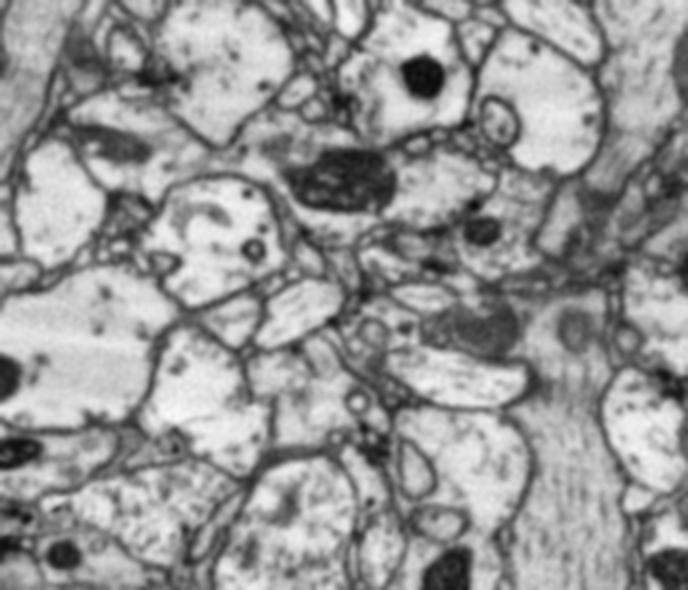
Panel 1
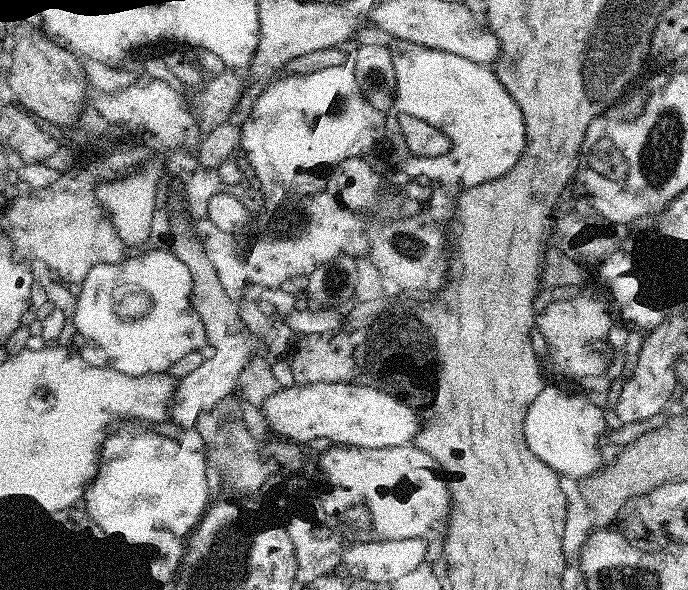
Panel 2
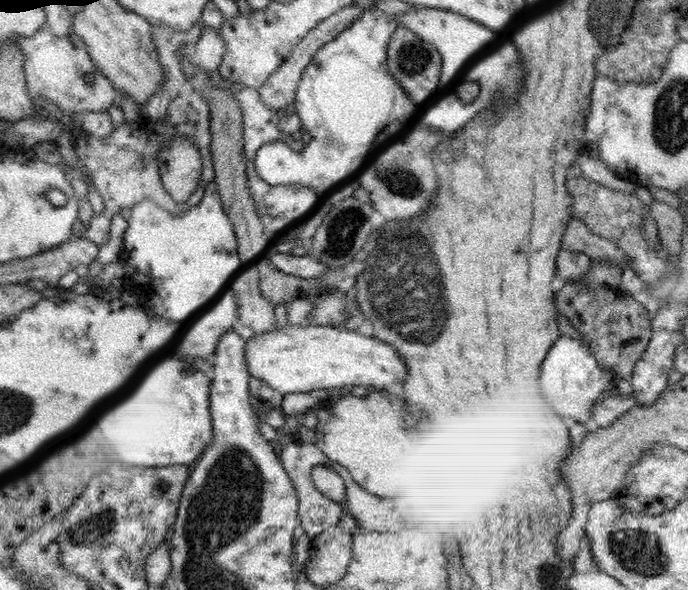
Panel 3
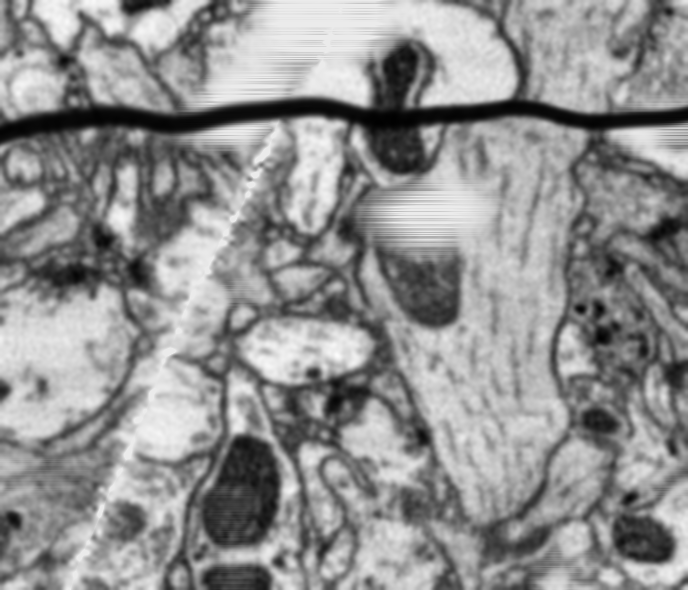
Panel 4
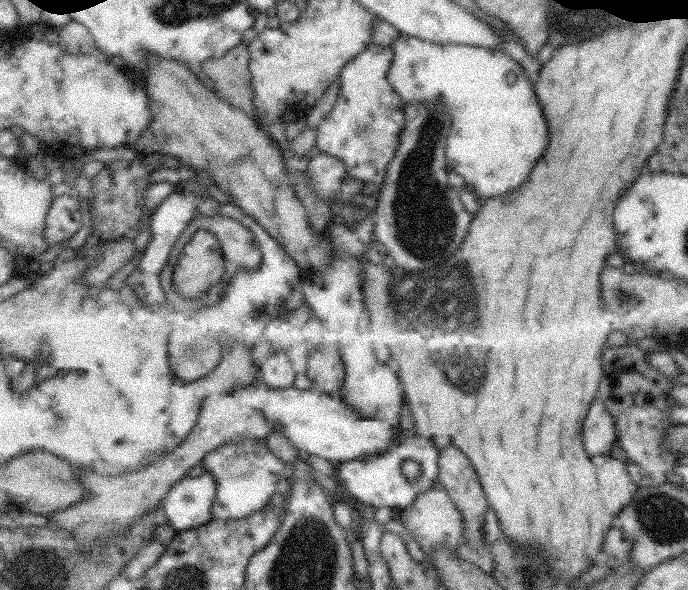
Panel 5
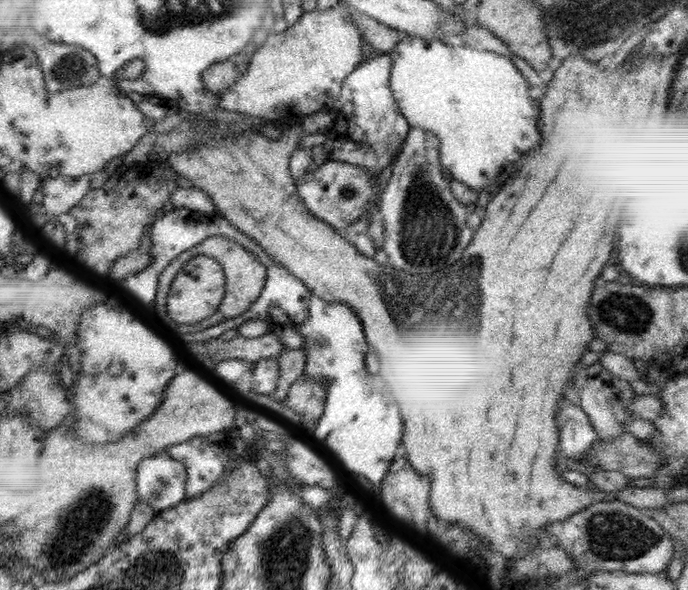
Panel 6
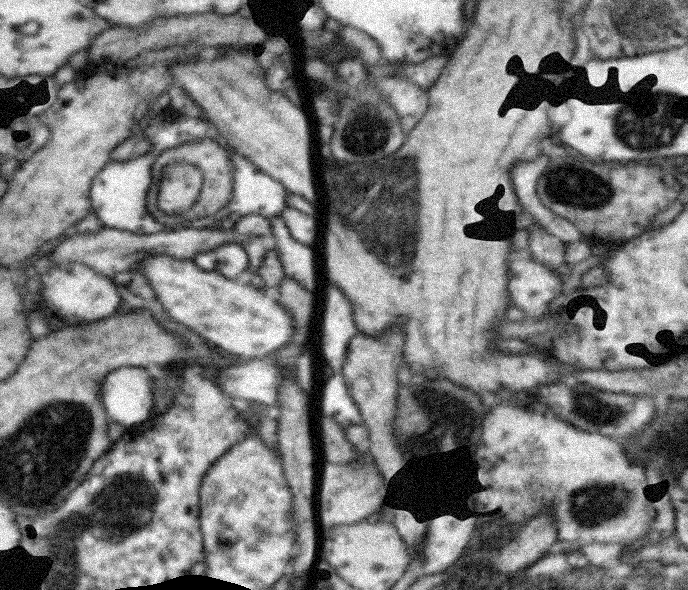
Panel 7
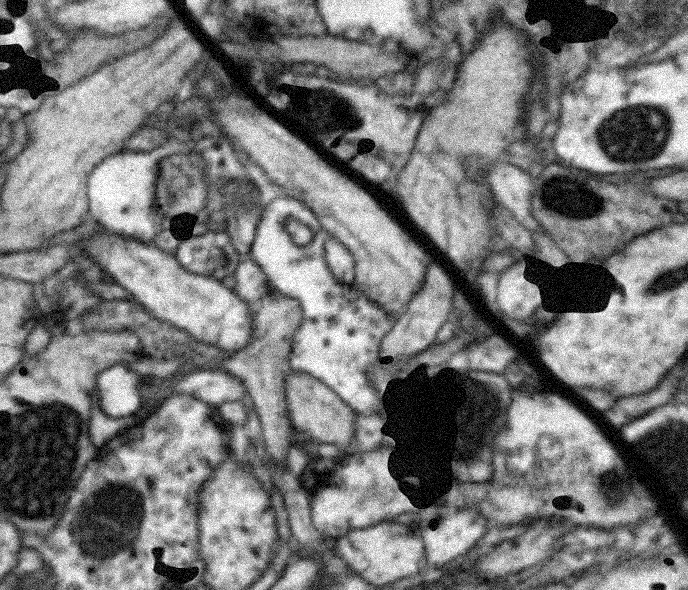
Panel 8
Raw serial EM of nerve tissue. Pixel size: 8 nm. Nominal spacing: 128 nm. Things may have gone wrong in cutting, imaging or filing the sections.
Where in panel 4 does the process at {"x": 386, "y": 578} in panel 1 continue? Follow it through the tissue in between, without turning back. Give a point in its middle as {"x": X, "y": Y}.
{"x": 337, "y": 555}

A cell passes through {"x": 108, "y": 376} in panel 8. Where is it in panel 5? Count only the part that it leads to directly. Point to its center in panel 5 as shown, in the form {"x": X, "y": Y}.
{"x": 190, "y": 504}

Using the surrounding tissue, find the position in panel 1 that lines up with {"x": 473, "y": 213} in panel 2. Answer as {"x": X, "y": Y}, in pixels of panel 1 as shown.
{"x": 544, "y": 201}

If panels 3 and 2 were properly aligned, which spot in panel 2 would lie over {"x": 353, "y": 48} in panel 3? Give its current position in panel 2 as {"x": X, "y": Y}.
{"x": 302, "y": 100}

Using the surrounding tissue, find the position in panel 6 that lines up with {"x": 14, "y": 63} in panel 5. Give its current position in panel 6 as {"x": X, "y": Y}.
{"x": 7, "y": 85}

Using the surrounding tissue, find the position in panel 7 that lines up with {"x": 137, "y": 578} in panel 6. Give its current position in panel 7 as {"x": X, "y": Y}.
{"x": 113, "y": 499}

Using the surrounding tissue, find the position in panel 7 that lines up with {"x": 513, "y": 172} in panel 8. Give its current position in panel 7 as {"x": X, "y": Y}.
{"x": 518, "y": 157}

